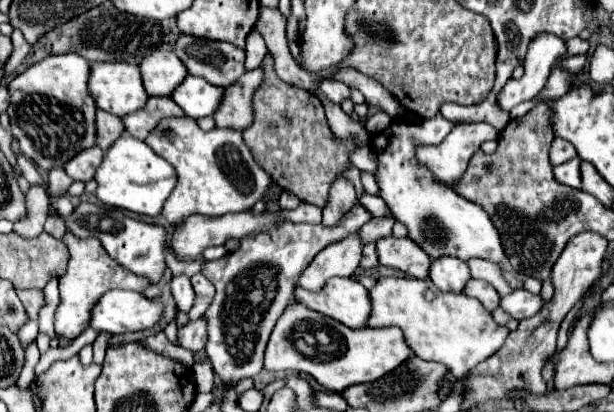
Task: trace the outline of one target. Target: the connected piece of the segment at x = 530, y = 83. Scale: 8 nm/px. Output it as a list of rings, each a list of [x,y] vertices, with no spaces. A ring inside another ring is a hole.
[[[550,33],[538,35],[528,47],[528,55],[524,61],[526,65],[524,77],[518,81],[510,79],[502,87],[502,91],[498,93],[498,103],[500,103],[498,107],[502,111],[510,111],[518,103],[538,95],[538,91],[548,81],[550,67],[564,55],[566,55],[566,43],[562,39],[552,37]]]

